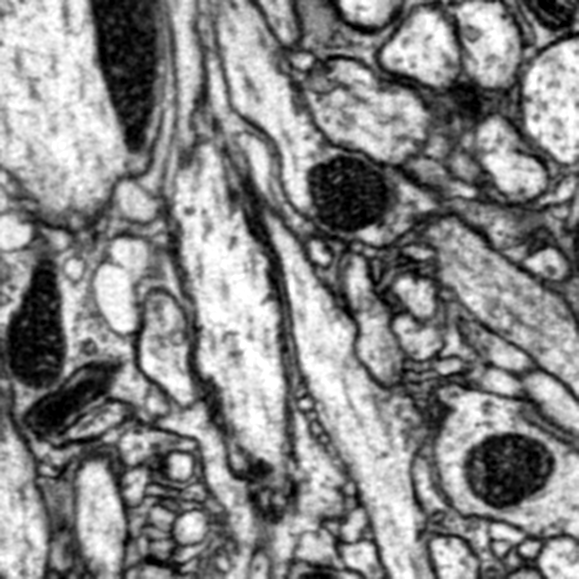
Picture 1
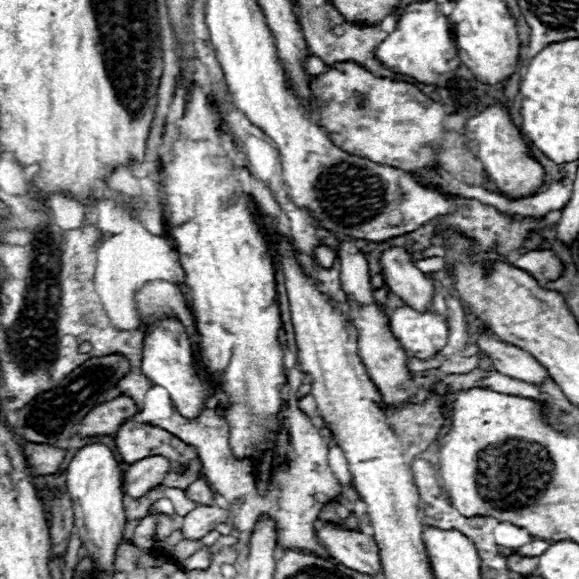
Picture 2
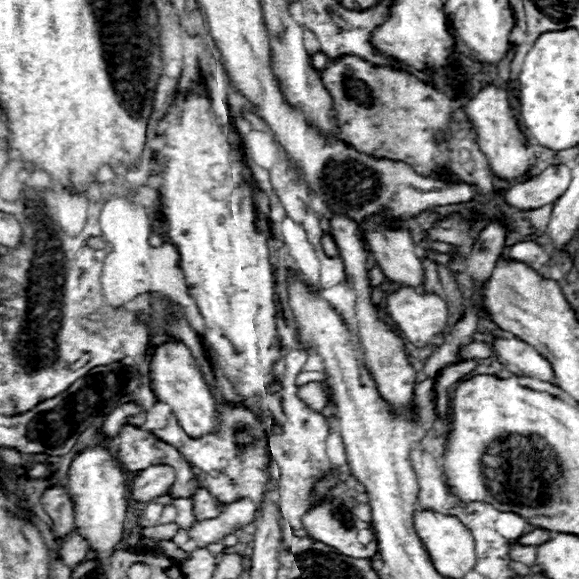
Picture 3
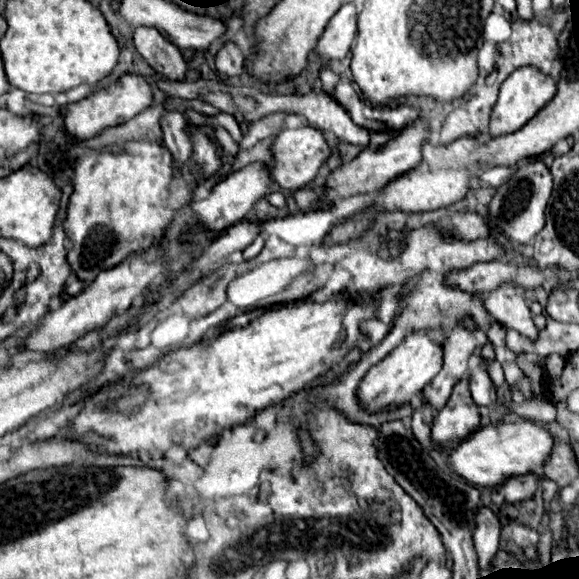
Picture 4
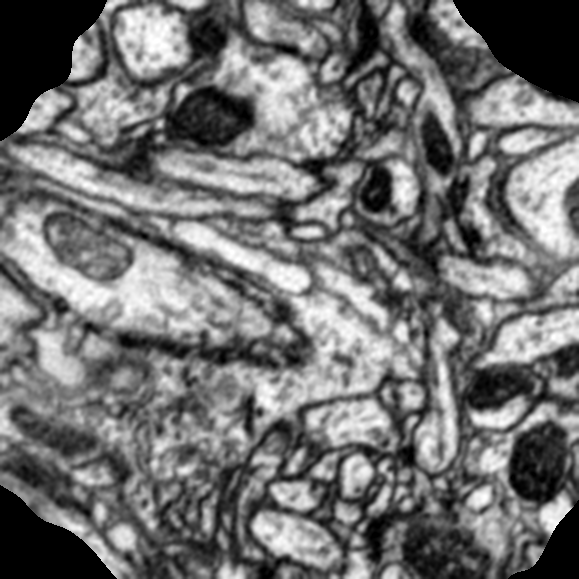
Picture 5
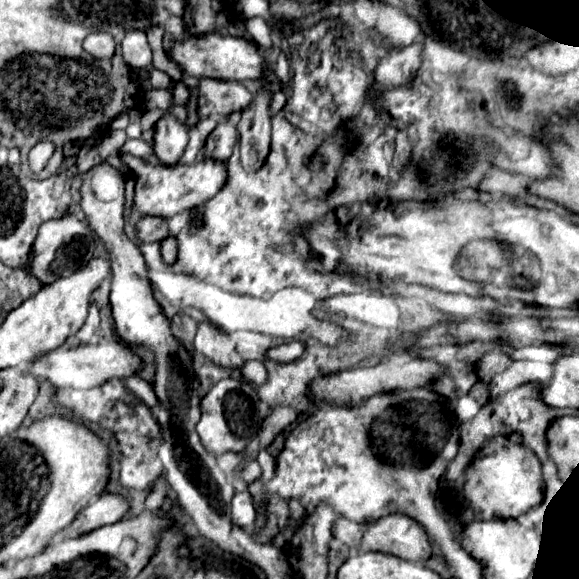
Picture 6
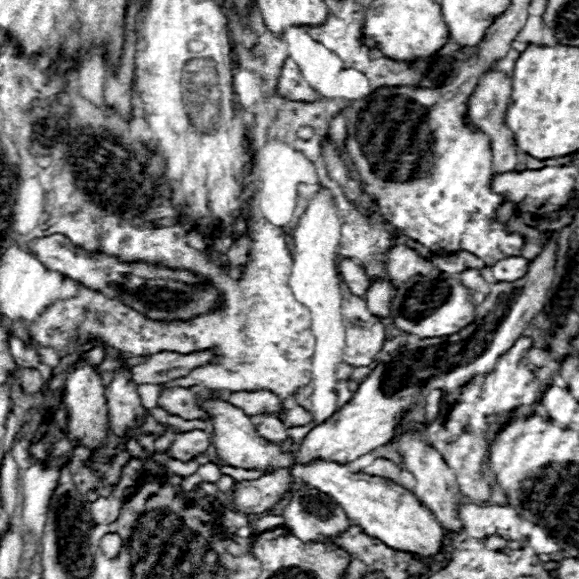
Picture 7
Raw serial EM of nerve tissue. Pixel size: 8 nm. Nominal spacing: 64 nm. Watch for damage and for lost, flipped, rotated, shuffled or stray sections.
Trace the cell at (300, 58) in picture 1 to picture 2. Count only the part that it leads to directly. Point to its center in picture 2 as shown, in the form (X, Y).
(315, 66)

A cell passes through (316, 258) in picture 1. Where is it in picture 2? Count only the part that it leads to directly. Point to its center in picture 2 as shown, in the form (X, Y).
(325, 257)

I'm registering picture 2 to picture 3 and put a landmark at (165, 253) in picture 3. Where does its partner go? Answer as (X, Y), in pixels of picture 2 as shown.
(163, 242)

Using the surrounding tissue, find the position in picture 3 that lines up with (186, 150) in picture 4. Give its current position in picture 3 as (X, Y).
(442, 199)

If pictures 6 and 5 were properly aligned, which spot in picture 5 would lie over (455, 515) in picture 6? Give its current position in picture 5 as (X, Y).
(205, 23)

